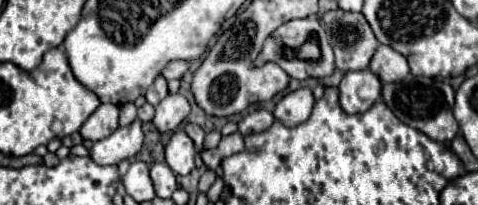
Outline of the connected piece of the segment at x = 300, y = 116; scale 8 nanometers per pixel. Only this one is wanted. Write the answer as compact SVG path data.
M301 88L301 90L295 90L291 94L287 94L273 110L273 116L285 124L287 128L293 128L301 122L305 122L313 110L313 94L309 88Z

